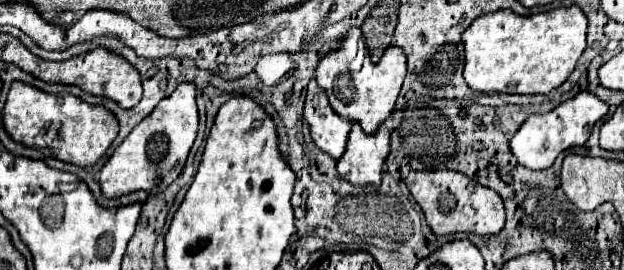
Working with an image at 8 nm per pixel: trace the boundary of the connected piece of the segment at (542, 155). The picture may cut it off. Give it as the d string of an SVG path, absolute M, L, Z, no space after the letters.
M580 92L574 98L558 104L554 110L546 112L546 114L532 114L524 120L524 124L518 128L516 136L510 140L510 150L516 156L516 160L530 168L530 170L544 170L548 166L554 164L556 156L570 148L570 146L582 146L590 132L592 126L602 120L608 112L608 104L602 102L598 96L594 96L592 92Z

